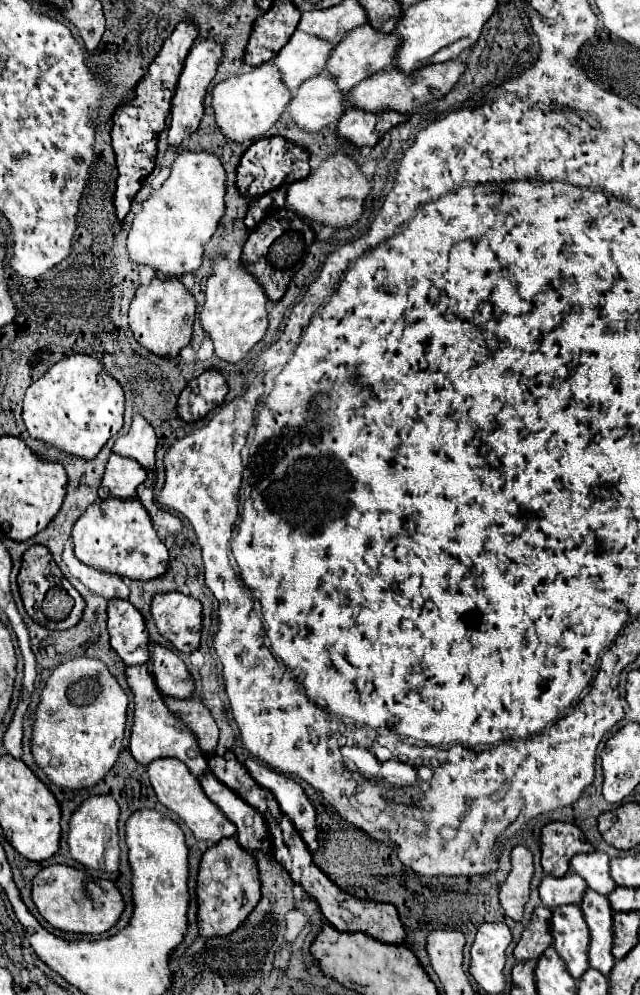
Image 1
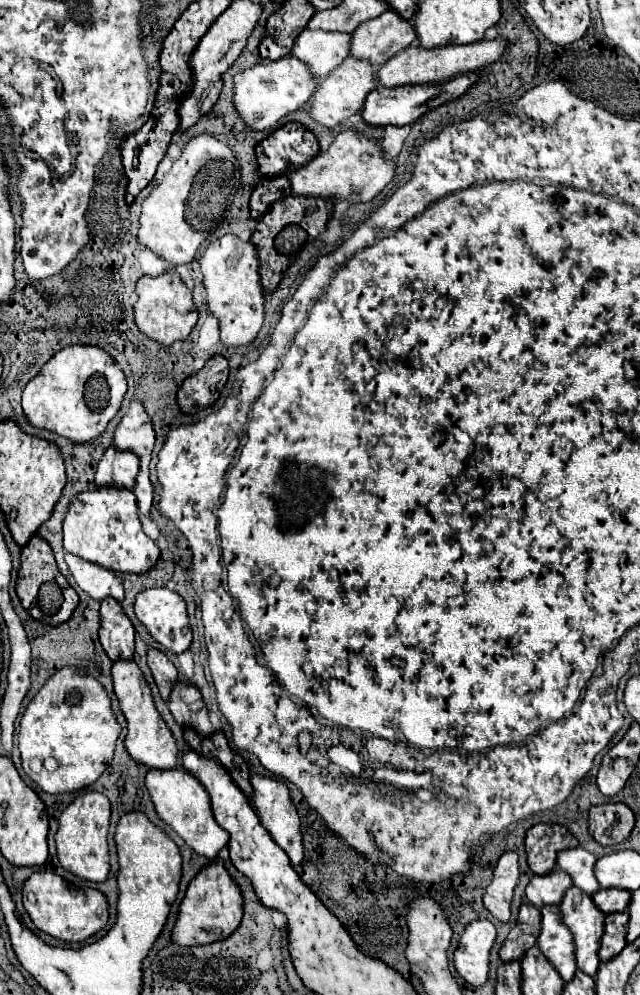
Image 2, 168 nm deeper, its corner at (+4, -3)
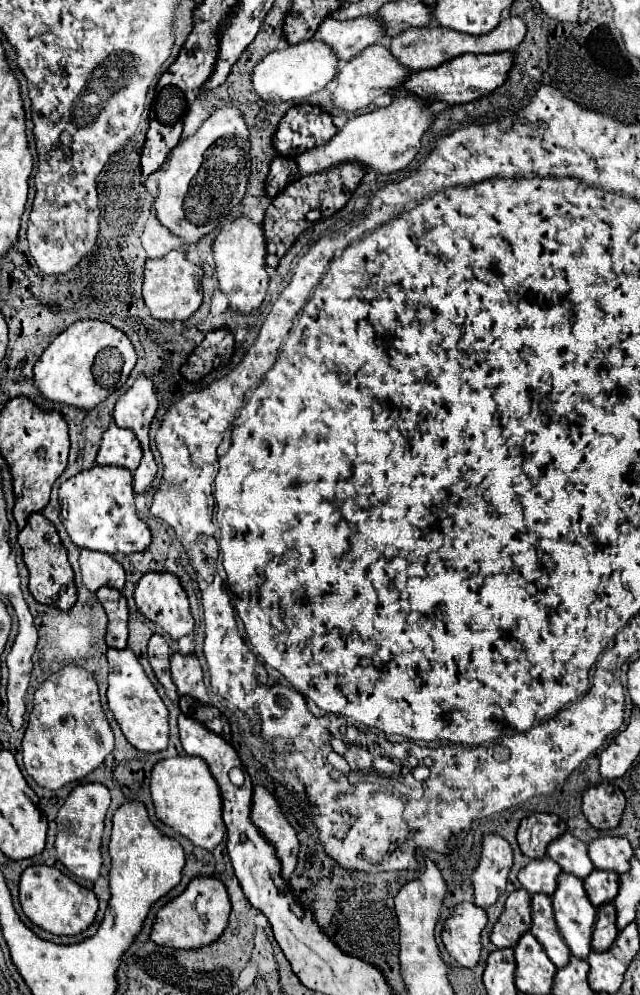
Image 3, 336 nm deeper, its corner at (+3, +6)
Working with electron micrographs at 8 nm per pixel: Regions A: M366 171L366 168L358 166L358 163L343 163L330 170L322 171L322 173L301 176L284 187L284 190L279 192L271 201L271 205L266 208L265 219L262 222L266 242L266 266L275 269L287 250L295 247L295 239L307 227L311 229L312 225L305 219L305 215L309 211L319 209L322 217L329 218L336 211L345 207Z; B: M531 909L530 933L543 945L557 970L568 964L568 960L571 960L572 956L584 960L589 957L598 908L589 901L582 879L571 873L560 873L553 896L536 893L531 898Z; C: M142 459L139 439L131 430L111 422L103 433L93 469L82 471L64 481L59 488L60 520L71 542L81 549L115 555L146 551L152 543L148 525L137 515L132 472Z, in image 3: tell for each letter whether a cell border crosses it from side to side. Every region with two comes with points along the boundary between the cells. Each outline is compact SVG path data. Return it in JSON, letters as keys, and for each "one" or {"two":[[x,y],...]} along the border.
{"A":"one","B":{"two":[[552,896],[551,909],[555,925],[572,955]]},"C":{"two":[[96,464],[122,466],[131,472]]}}

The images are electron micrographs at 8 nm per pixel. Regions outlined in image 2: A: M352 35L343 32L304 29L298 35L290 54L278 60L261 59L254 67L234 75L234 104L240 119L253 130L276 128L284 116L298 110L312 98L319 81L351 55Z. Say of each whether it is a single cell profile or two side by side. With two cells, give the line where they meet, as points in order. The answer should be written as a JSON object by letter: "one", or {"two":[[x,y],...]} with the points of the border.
{"A":{"two":[[290,54],[296,55],[301,59],[318,81]]}}

